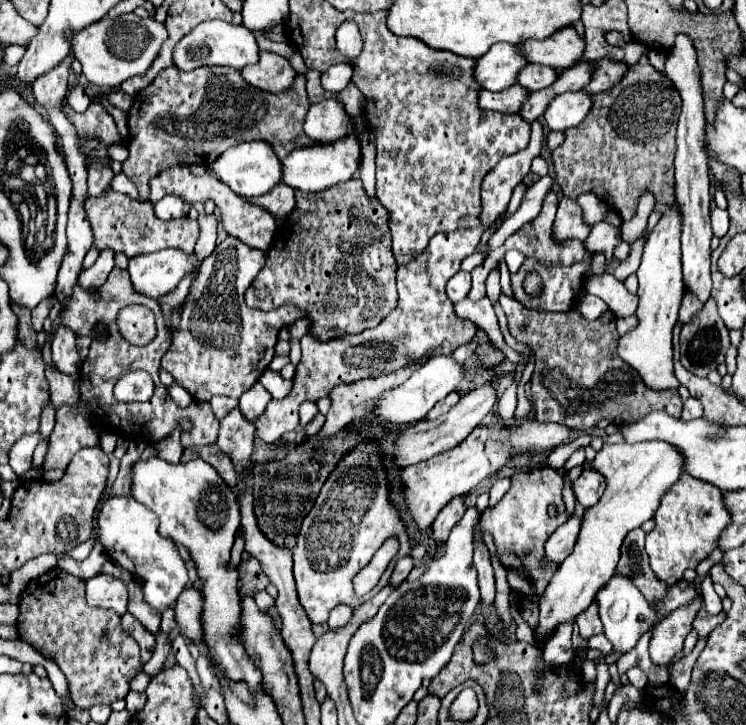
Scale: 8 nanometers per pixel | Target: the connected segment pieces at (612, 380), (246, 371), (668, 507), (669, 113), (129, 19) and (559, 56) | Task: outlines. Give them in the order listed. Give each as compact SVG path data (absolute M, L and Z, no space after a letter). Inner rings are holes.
M501 296L499 298L507 320L509 320L509 332L519 342L525 342L531 346L533 354L537 356L535 372L531 378L531 394L533 394L533 406L537 410L539 422L557 422L571 430L583 430L591 432L599 420L609 420L615 426L629 424L635 420L641 420L653 410L663 410L673 418L681 418L683 400L677 390L647 390L633 368L627 368L623 360L617 356L617 330L615 330L615 316L611 312L603 312L597 320L589 322L579 312L531 312L523 308L515 298Z
M227 236L211 256L207 256L201 266L199 266L199 276L193 282L189 296L185 298L183 312L181 312L181 328L179 332L173 334L173 344L167 350L167 354L161 360L161 368L165 368L177 384L181 384L195 400L199 402L209 402L213 396L231 396L239 398L245 390L251 388L259 380L259 376L267 370L271 358L275 356L275 344L277 344L277 334L283 324L293 324L295 320L303 318L305 312L299 310L297 306L279 306L275 310L263 312L263 310L253 310L245 304L245 288L249 286L251 280L243 280L243 276L255 276L263 268L265 254L243 246L243 242Z
M679 476L663 494L663 502L655 512L655 530L647 534L647 554L657 580L667 586L677 584L687 568L697 568L697 564L715 550L715 540L727 524L729 516L723 508L721 492L713 484L695 480L693 476Z
M645 54L639 58L639 62L627 66L629 68L617 86L599 94L591 94L593 106L587 118L579 126L565 130L563 144L551 152L555 180L567 198L577 198L583 192L593 192L609 208L619 212L623 220L631 220L635 216L639 196L647 188L655 192L659 204L665 206L675 204L673 158L675 158L675 126L681 108L681 98L677 88L669 78L651 68Z
M123 14L117 18L103 16L95 24L89 24L83 30L67 32L73 56L81 62L85 78L99 86L99 90L107 92L113 86L123 84L127 78L147 72L155 56L159 54L159 48L163 40L167 38L167 30L161 22L155 22L153 18L139 18L135 14Z
M563 28L547 40L527 40L519 44L521 56L531 64L543 64L551 68L569 68L575 60L581 60L585 40L571 28Z

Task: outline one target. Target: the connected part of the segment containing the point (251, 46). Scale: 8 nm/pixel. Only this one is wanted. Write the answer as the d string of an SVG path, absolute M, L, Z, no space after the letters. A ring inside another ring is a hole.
M207 20L197 24L187 36L183 36L173 48L173 66L187 72L199 66L231 66L241 70L247 64L255 64L259 56L255 36L241 26L223 22L223 20Z

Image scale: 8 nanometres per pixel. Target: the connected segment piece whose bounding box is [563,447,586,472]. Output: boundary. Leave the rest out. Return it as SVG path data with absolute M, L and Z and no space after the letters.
M582 447L578 448L565 462L563 467L568 472L572 468L584 464L586 461L585 451Z

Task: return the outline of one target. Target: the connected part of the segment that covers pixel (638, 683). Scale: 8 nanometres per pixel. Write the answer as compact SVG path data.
M631 668L631 670L627 672L627 676L629 676L629 684L633 684L637 690L643 690L643 688L645 688L647 676L645 676L645 672L643 672L641 668Z

